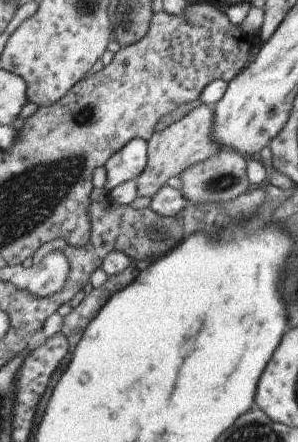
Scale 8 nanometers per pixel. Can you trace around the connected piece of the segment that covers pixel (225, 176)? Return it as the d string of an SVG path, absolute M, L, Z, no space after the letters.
M230 148L218 150L206 161L192 166L180 175L183 194L190 203L208 204L210 202L225 202L242 196L248 189L246 181L246 161L242 156Z

